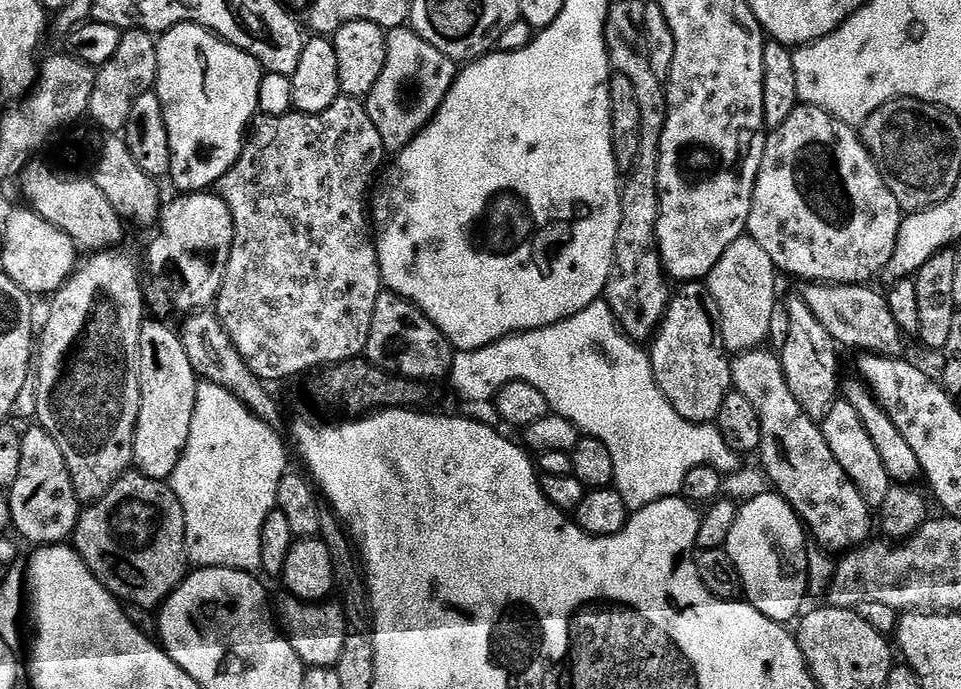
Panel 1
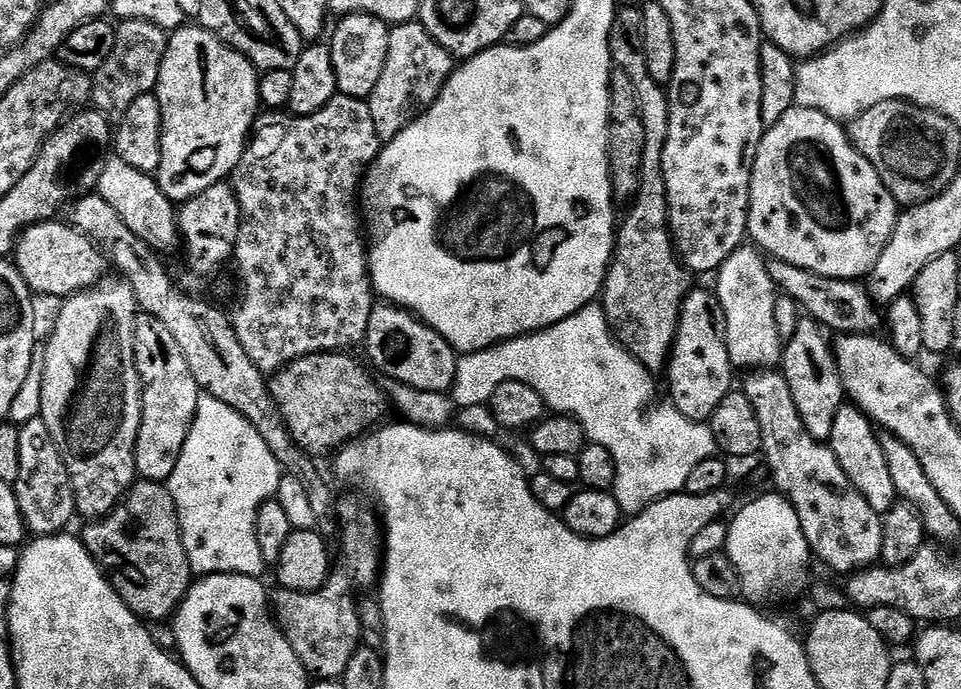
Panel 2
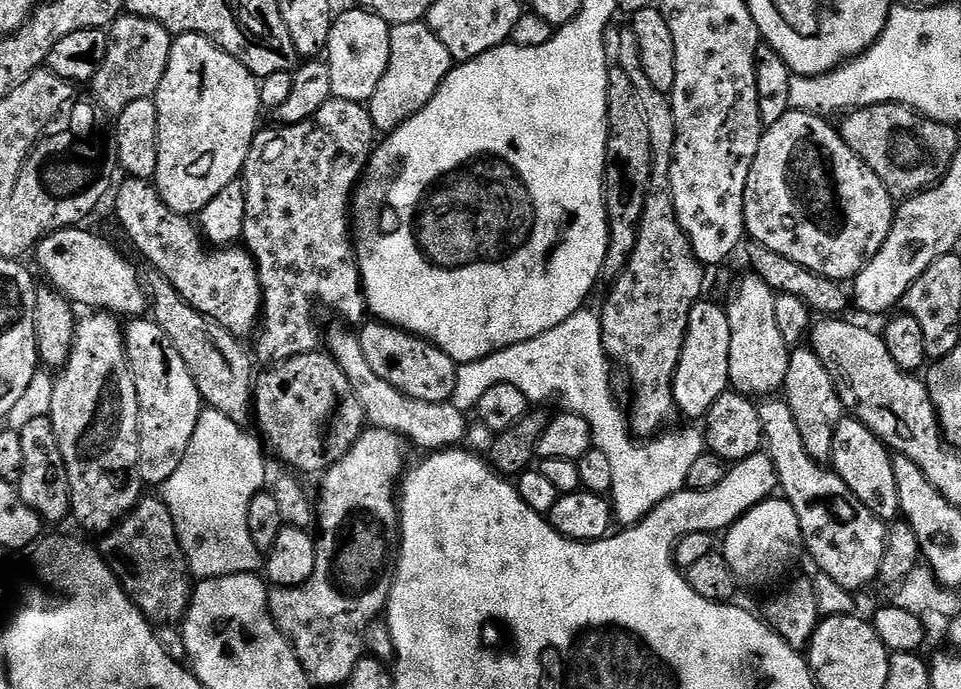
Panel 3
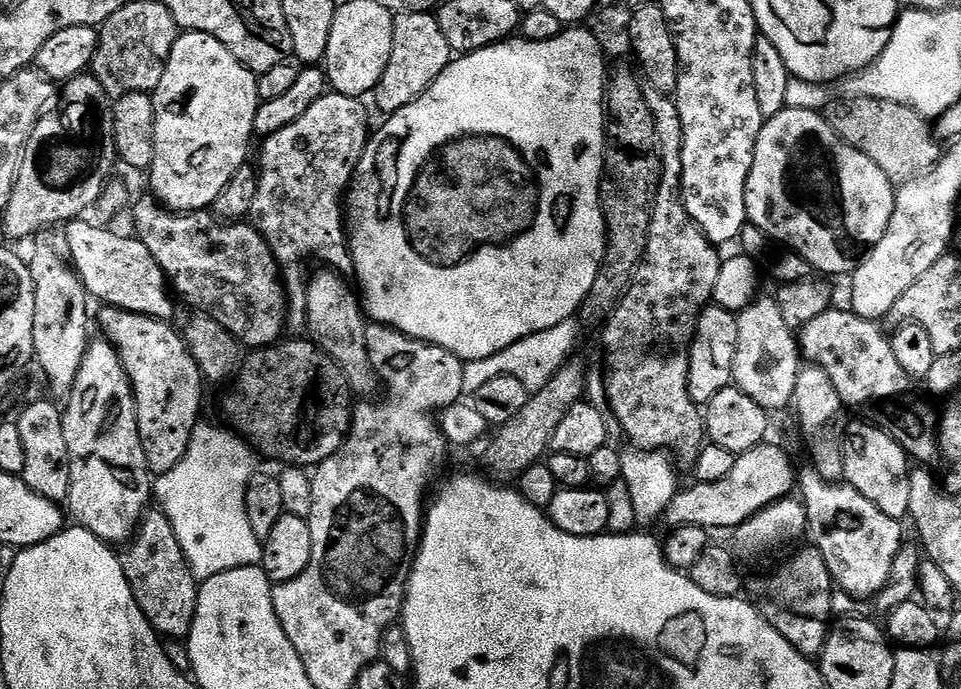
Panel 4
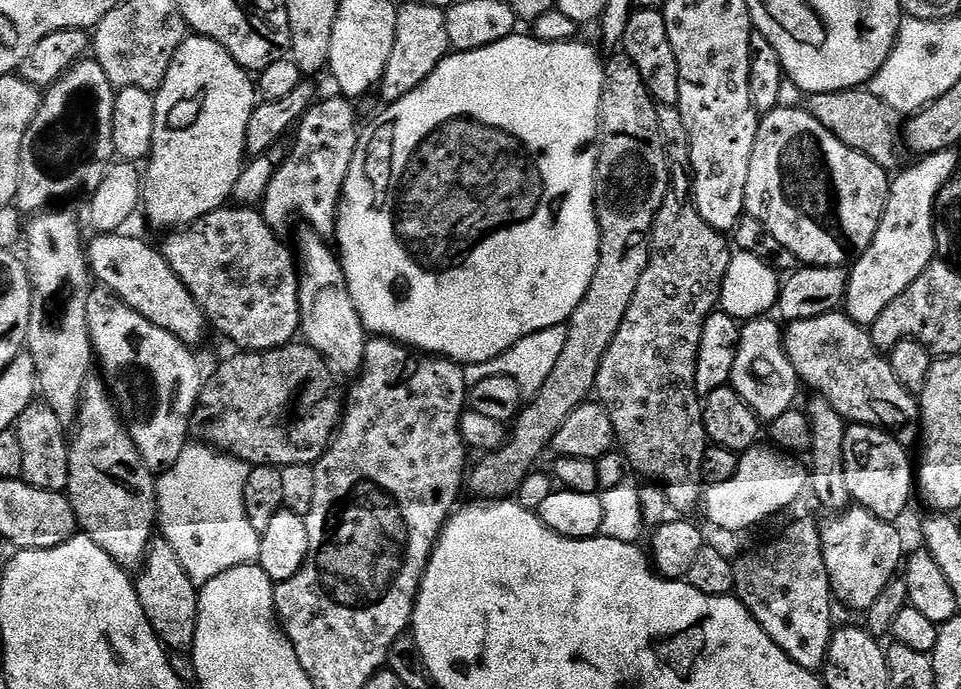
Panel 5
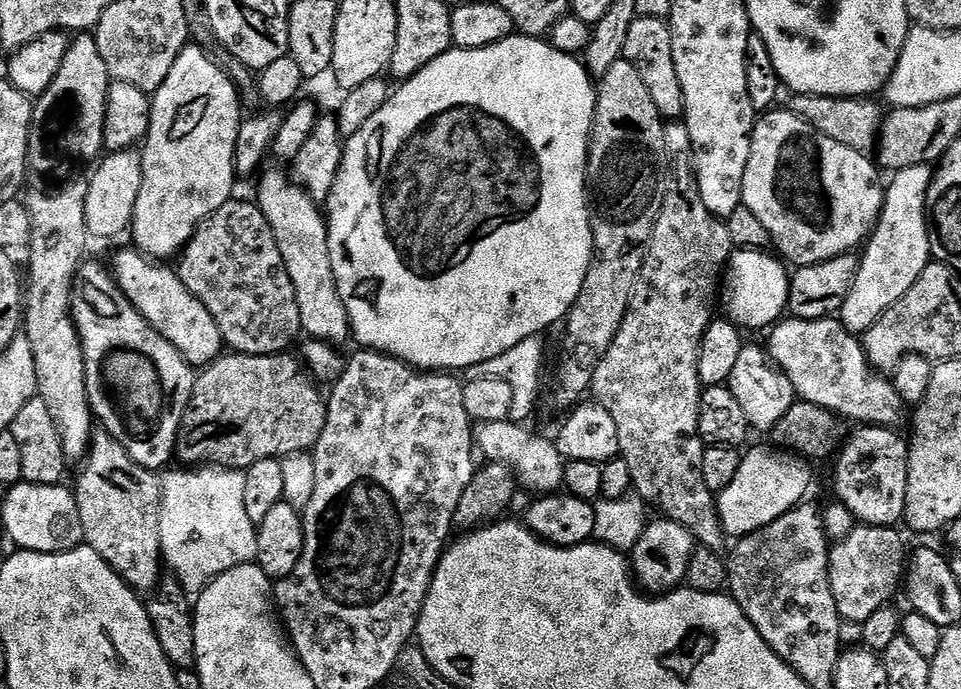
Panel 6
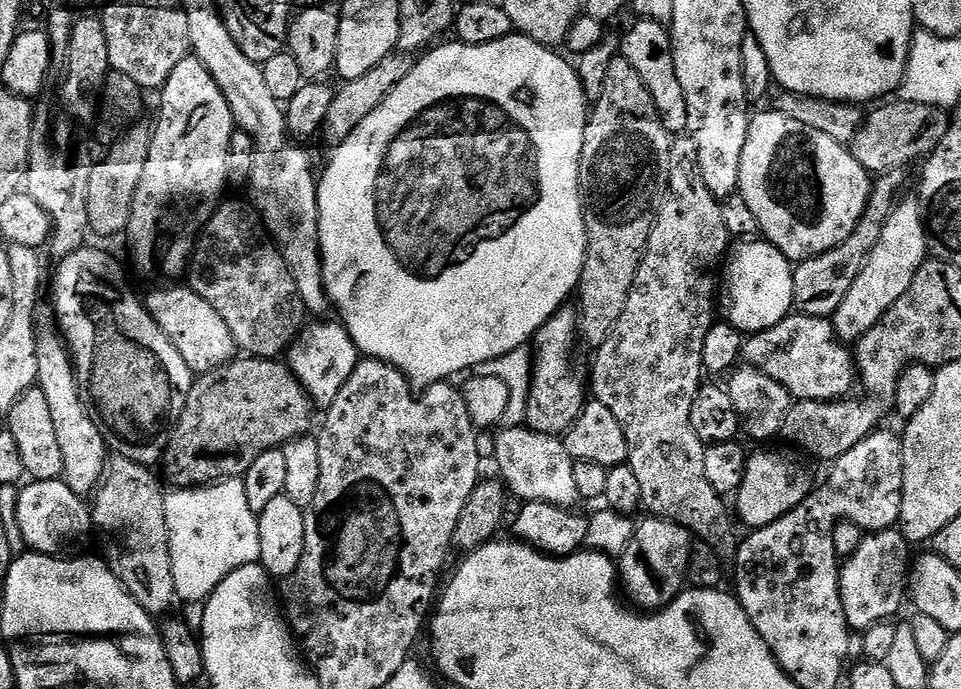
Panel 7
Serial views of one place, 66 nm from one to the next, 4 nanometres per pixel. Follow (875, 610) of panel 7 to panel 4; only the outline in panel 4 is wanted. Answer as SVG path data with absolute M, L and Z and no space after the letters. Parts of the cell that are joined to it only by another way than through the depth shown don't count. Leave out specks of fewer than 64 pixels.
M810 466L798 472L799 499L808 519L807 539L812 539L815 551L822 554L833 585L856 600L871 601L886 586L894 566L894 554L905 543L904 524L882 514L870 498L862 498L858 490L844 482L826 482Z

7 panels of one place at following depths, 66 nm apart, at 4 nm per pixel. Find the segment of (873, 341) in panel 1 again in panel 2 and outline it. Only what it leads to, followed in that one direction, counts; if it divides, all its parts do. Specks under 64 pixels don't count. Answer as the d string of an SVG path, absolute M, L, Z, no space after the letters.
M769 259L767 266L770 278L776 284L777 289L783 295L789 296L796 303L797 307L802 310L803 315L807 319L815 320L821 328L832 334L851 334L853 332L863 332L872 334L877 331L876 323L881 323L882 316L878 311L877 305L874 303L871 296L868 294L868 289L863 283L854 280L839 280L838 278L822 278L822 274L814 274L810 270L802 270L800 266L790 266L788 262L781 260Z

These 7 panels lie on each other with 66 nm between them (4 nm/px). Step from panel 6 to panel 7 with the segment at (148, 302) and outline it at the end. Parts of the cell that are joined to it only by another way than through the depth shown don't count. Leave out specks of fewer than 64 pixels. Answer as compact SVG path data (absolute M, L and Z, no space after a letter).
M191 286L183 287L154 289L146 296L146 307L166 338L174 342L174 350L182 354L182 362L186 362L193 374L213 372L237 359L236 343L222 314L218 314L218 310L214 310L214 306L210 306L210 302L206 302L206 298L202 298Z

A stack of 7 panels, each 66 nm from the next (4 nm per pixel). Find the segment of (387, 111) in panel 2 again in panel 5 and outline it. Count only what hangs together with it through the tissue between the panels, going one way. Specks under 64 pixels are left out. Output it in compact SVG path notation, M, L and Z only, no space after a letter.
M418 2L400 4L396 13L394 50L390 50L390 62L386 62L384 76L380 79L378 93L384 102L391 102L410 94L449 55L450 45L446 34L444 12L434 6L422 6Z

